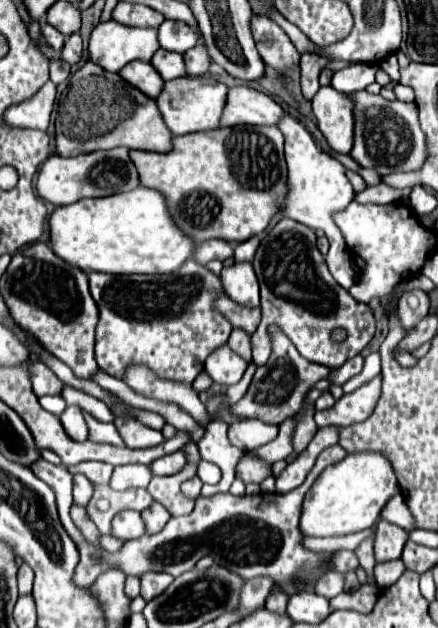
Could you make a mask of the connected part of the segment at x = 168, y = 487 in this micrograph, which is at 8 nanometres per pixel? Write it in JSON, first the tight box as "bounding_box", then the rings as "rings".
{"bounding_box":[148,463,194,517],"rings":[[[188,463],[180,473],[170,475],[170,477],[152,477],[148,491],[158,503],[162,503],[174,517],[178,515],[188,515],[194,509],[194,501],[182,497],[180,493],[180,483],[186,479],[194,477],[194,463]]]}

